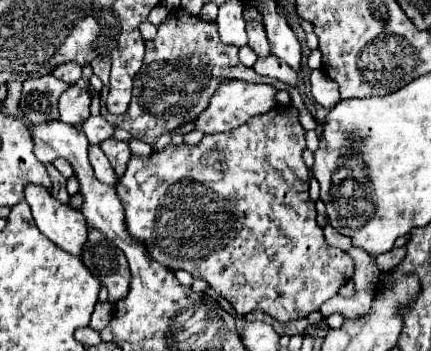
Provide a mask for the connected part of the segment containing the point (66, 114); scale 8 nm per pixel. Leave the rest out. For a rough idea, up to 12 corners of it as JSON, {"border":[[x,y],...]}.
{"border":[[71,85],[59,99],[61,121],[81,125],[91,93]]}

